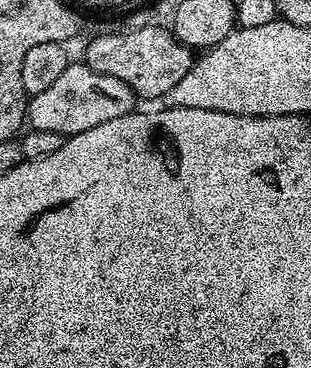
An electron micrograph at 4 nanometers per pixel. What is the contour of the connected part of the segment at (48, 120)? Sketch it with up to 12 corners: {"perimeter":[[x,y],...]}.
{"perimeter":[[83,61],[28,100],[27,123],[68,137],[134,110],[133,90]]}

